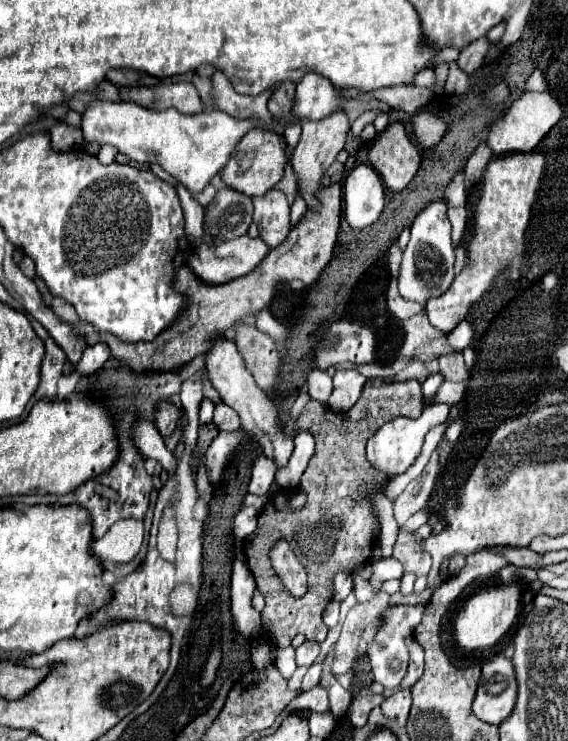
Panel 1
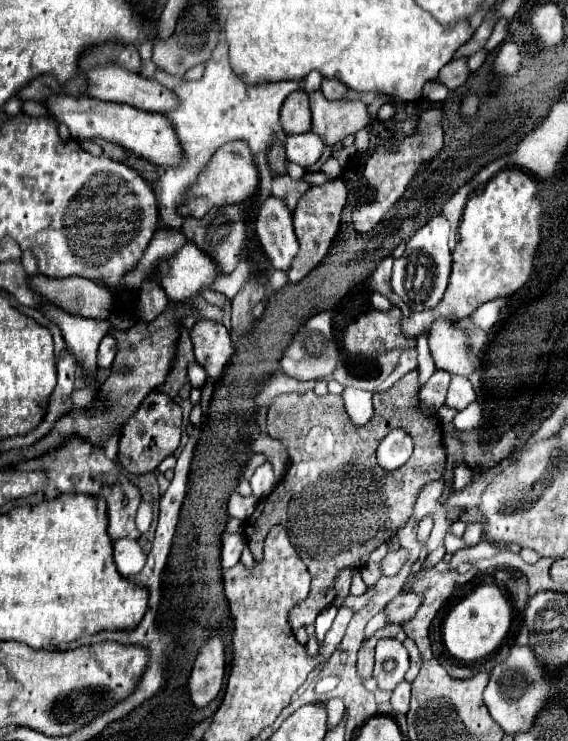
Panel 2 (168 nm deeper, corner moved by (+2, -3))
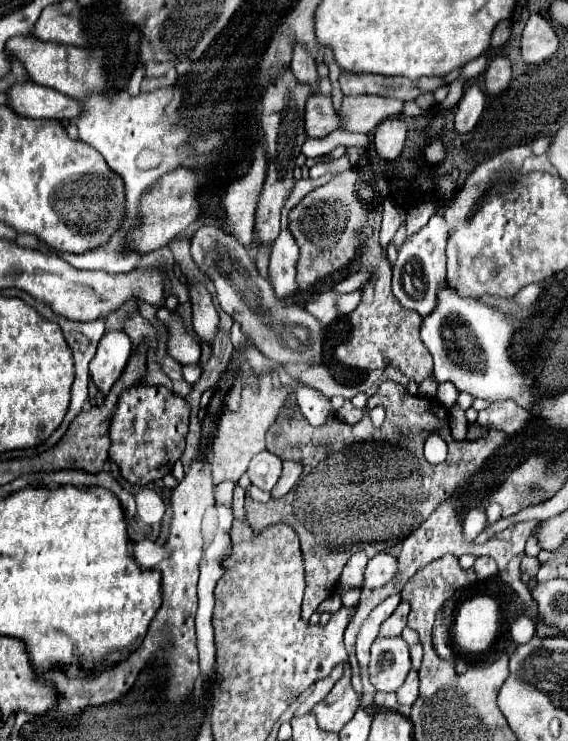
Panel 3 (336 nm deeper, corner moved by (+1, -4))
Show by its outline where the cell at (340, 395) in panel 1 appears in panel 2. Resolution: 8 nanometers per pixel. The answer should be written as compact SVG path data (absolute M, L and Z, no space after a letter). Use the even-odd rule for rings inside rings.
M344 388L344 404L348 414L352 416L354 424L362 424L368 422L372 418L372 392L364 392L364 390L356 390L356 388Z

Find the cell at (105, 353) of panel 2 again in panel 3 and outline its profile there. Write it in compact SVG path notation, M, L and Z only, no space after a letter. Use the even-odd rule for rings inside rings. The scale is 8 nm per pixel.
M109 331L101 337L97 353L89 365L91 377L101 393L109 393L119 379L127 359L131 355L131 339L123 331Z

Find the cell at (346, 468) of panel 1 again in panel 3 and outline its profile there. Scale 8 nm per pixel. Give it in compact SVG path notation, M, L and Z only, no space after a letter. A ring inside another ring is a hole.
M385 381L379 385L377 393L369 397L367 411L359 423L349 425L349 423L339 421L339 417L333 415L325 421L325 425L311 427L299 409L295 393L287 395L279 417L267 431L267 449L277 453L279 457L283 457L283 461L289 459L289 461L297 461L303 465L303 473L297 481L297 491L291 489L285 497L271 499L267 503L245 501L245 509L247 509L247 521L257 535L261 531L265 531L267 525L281 523L281 521L289 523L297 531L297 535L301 539L301 551L303 551L305 573L307 573L307 579L305 579L307 589L305 589L305 599L303 599L303 609L301 609L301 617L305 621L309 621L309 617L317 611L319 603L335 591L339 573L355 551L365 551L369 559L381 551L389 551L395 543L403 541L411 531L415 531L435 511L435 507L443 499L453 495L453 491L459 489L463 485L463 481L477 467L481 467L483 461L487 459L487 449L479 449L479 445L477 445L479 441L455 443L447 435L449 421L445 415L439 415L439 411L443 411L443 409L431 409L431 399L409 395L407 387L403 387L395 381ZM377 405L385 407L385 411L387 411L385 423L379 429L373 427L373 423L369 419L369 409L373 409ZM289 409L293 411L291 415L287 415ZM421 429L441 433L447 439L449 455L443 463L431 465L423 457L423 443L417 445L417 441L415 441L415 433Z

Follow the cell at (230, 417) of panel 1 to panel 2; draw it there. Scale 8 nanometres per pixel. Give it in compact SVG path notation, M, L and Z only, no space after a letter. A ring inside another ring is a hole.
M190 362L190 364L188 364L188 378L190 378L190 384L192 384L192 386L202 388L204 382L206 382L204 368L202 368L198 362Z

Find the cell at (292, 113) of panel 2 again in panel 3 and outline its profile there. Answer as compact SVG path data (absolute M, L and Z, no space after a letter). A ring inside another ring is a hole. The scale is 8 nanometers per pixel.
M319 95L309 97L305 105L305 133L309 137L325 137L337 129L335 107L331 105L331 97Z

